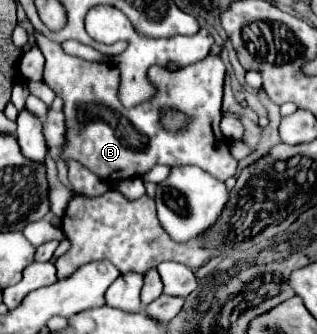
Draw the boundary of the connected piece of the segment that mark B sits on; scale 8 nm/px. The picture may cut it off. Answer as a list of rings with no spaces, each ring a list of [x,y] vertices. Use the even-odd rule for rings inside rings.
[[[37,37],[37,45],[45,55],[43,81],[55,91],[57,97],[65,99],[65,145],[61,147],[61,159],[75,159],[97,177],[115,183],[121,179],[141,177],[155,165],[197,165],[215,179],[229,179],[237,173],[237,161],[229,153],[229,145],[219,129],[221,121],[221,99],[225,65],[221,57],[209,55],[199,63],[187,65],[179,71],[167,71],[153,65],[149,79],[157,85],[153,101],[141,103],[133,109],[125,109],[117,99],[119,69],[109,63],[85,61],[75,55],[67,55],[57,43]],[[177,109],[187,115],[187,127],[181,131],[167,131],[161,123],[161,113]]]

